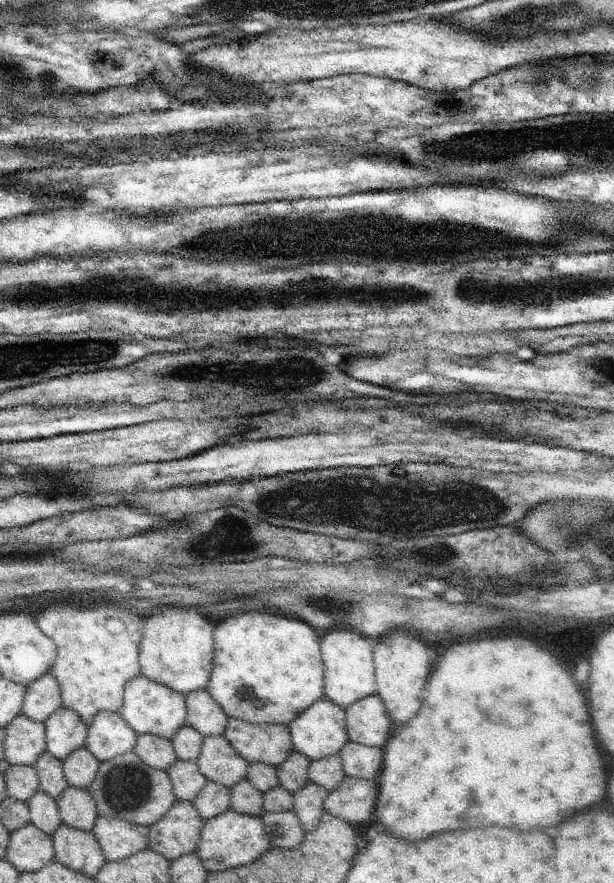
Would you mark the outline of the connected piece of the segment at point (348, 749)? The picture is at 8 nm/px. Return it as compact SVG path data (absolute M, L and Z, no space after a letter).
M348 741L339 752L345 776L377 780L384 763L383 748Z

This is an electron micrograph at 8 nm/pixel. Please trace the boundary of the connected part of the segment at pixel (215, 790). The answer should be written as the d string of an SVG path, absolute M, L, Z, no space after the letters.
M207 781L193 803L203 820L210 820L231 808L231 789L218 782Z

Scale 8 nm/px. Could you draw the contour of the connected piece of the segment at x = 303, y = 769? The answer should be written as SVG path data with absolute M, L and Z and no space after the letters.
M292 750L286 762L277 767L280 786L292 794L302 790L309 782L310 765L311 761L304 754L300 754L298 750Z

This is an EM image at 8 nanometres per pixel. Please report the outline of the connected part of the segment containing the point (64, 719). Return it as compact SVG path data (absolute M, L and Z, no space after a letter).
M61 706L45 722L45 750L63 761L70 752L85 746L87 730L77 712Z

